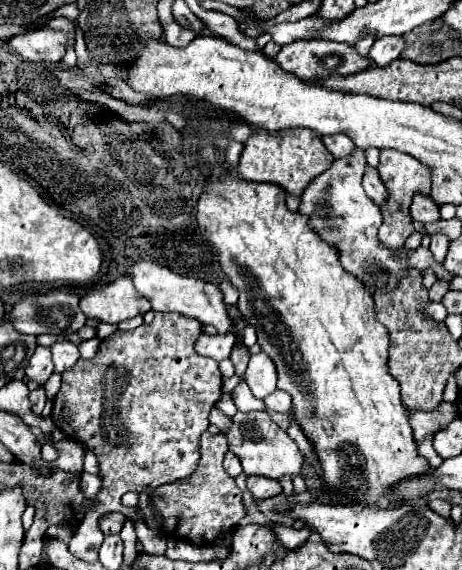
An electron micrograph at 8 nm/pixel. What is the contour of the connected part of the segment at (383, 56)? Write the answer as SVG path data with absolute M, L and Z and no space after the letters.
M381 36L371 46L369 58L377 66L387 66L387 64L391 64L393 60L397 60L401 56L403 48L405 48L405 40L401 36Z

